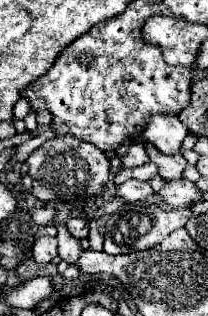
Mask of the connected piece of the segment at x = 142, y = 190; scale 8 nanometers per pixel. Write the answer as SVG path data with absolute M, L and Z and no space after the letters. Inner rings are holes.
M128 180L122 186L118 186L118 190L116 190L116 198L122 202L138 202L152 194L154 194L152 186L142 180Z

